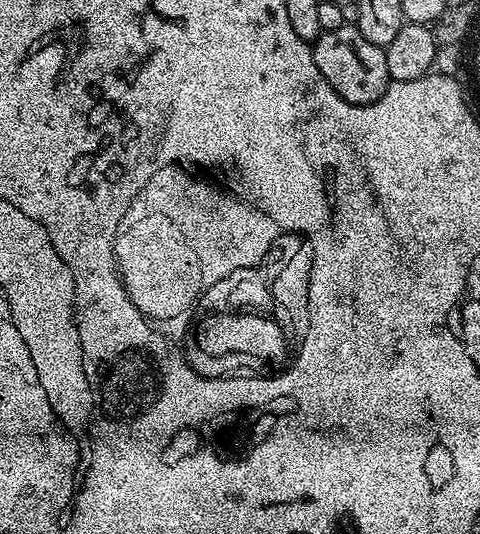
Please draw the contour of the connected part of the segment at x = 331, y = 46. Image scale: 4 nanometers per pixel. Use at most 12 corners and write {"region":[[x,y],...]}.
{"region":[[354,24],[313,43],[317,71],[354,105],[391,84],[386,48]]}

